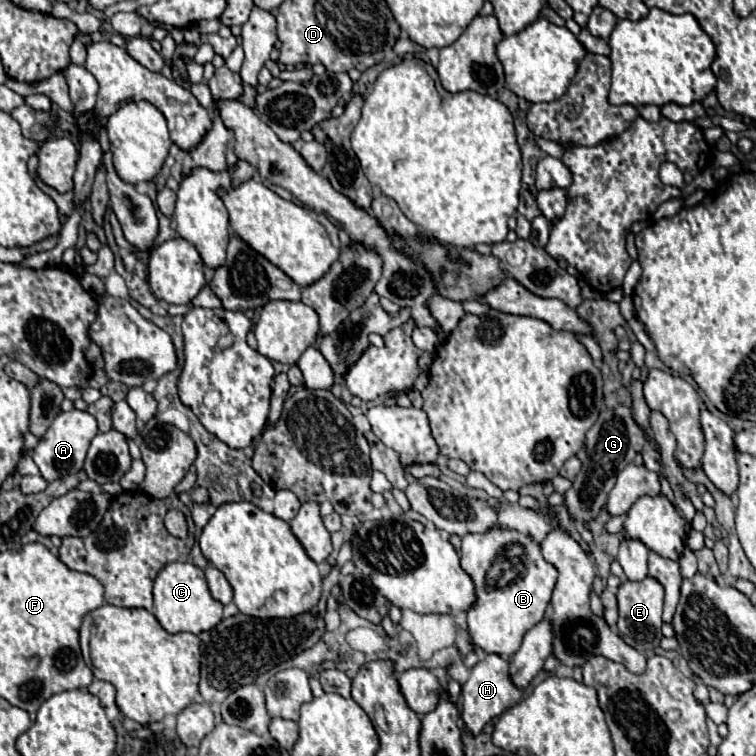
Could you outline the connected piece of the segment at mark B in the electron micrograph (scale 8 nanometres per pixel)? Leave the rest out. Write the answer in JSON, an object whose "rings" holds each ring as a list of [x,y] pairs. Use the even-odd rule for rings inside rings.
{"rings":[[[493,527],[489,533],[465,535],[459,557],[463,571],[475,583],[477,595],[475,603],[467,609],[471,645],[485,653],[511,659],[521,647],[523,635],[545,615],[557,581],[555,567],[543,559],[541,549],[533,539],[505,527]],[[499,555],[503,555],[505,563],[497,561]]]}

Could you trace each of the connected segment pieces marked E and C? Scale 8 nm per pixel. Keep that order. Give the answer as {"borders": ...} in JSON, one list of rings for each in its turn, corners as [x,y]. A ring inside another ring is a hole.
{"borders":[[[[647,577],[639,583],[623,581],[617,591],[617,601],[619,601],[619,621],[617,621],[619,637],[643,655],[657,649],[663,639],[663,635],[661,635],[661,625],[663,625],[663,621],[661,621],[661,611],[663,611],[661,583],[655,581],[653,577]]],[[[167,563],[155,577],[153,599],[153,615],[169,633],[189,631],[199,635],[201,631],[211,631],[223,619],[223,605],[211,597],[203,571],[193,563]]]]}

